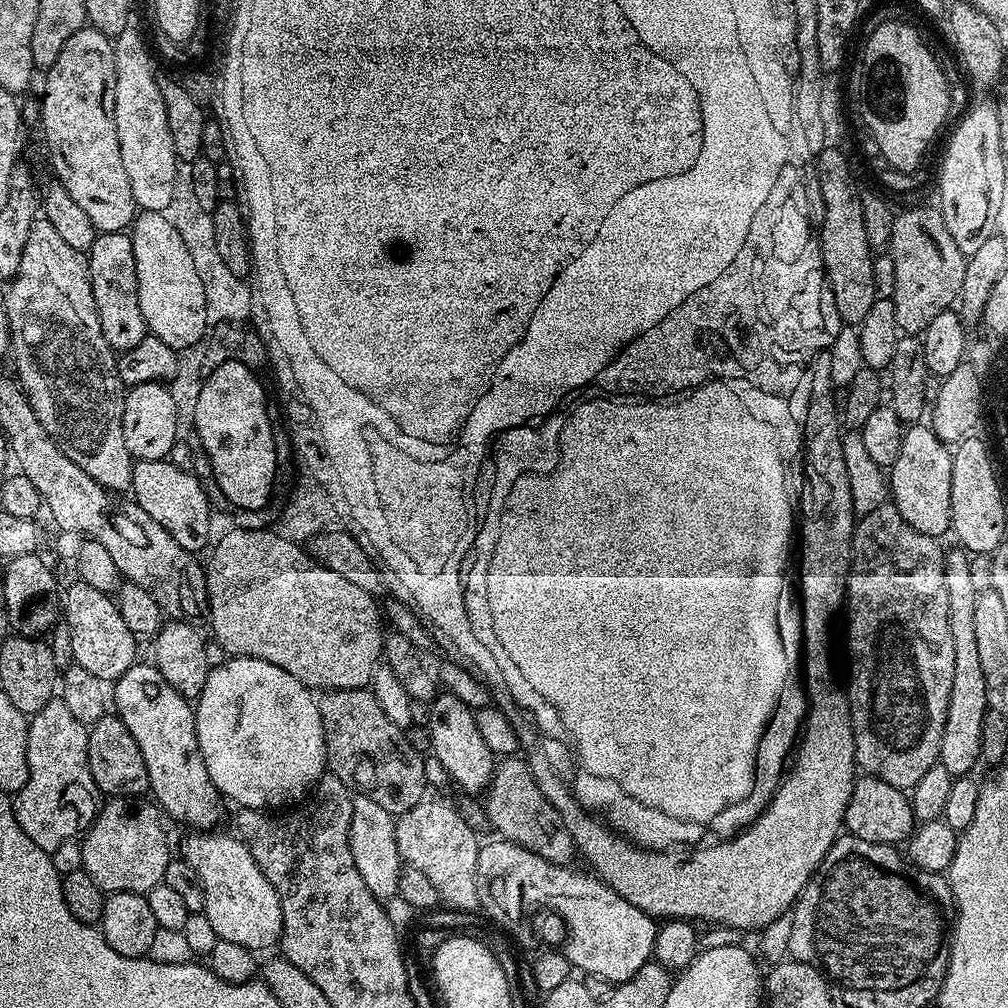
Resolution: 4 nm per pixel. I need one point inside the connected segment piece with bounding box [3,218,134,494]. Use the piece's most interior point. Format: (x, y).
(69, 372)

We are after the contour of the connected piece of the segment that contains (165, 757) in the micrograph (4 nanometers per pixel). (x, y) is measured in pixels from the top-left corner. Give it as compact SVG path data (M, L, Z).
M137 662L133 664L122 678L114 682L114 712L125 723L127 730L134 736L138 749L142 752L142 759L146 762L148 787L150 796L158 805L165 817L173 816L180 824L189 824L192 830L212 830L220 820L220 802L222 795L219 789L212 784L211 778L199 752L198 738L195 732L196 714L193 705L170 682L162 678L156 669L155 663Z

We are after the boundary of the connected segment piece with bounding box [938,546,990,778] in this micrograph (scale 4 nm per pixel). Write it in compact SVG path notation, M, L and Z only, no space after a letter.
M959 546L953 548L953 552L949 551L944 557L944 573L946 574L946 594L950 598L950 634L954 638L954 686L950 690L950 706L946 710L946 726L942 730L942 746L940 747L940 759L938 763L942 766L946 766L946 770L950 770L950 774L955 778L957 776L969 775L969 773L973 771L972 767L974 767L975 764L979 765L981 763L980 747L982 746L982 722L984 721L984 715L990 710L990 704L988 704L990 690L986 686L986 678L982 675L982 665L978 654L976 636L974 634L974 606L976 605L976 593L978 590L974 586L974 578L970 578L970 556L965 549Z

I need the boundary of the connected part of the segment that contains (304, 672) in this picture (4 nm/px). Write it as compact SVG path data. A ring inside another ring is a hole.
M232 528L216 544L212 557L206 560L206 575L208 577L208 614L207 623L212 623L212 636L220 643L222 651L229 657L249 656L254 659L262 659L263 662L273 663L287 674L292 674L298 682L311 690L331 690L333 688L368 688L372 683L378 665L384 655L384 638L386 627L380 621L380 608L377 597L366 594L366 590L354 586L342 574L324 567L317 562L307 551L304 552L295 540L287 540L280 536L279 531L267 532L264 528Z

